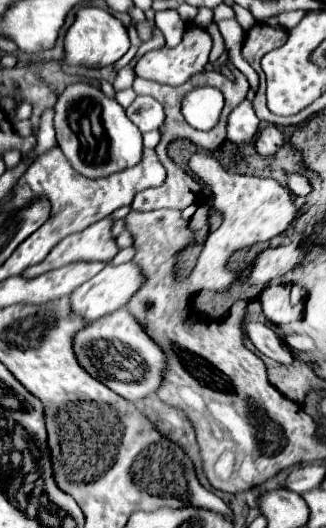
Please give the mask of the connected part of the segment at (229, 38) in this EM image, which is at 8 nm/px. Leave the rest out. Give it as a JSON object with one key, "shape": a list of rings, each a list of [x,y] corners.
{"shape":[[[224,19],[224,21],[220,21],[218,29],[220,29],[220,35],[224,39],[224,47],[226,47],[228,59],[246,76],[250,87],[256,92],[259,87],[259,76],[240,55],[240,43],[244,39],[244,31],[236,23],[236,19]]]}

